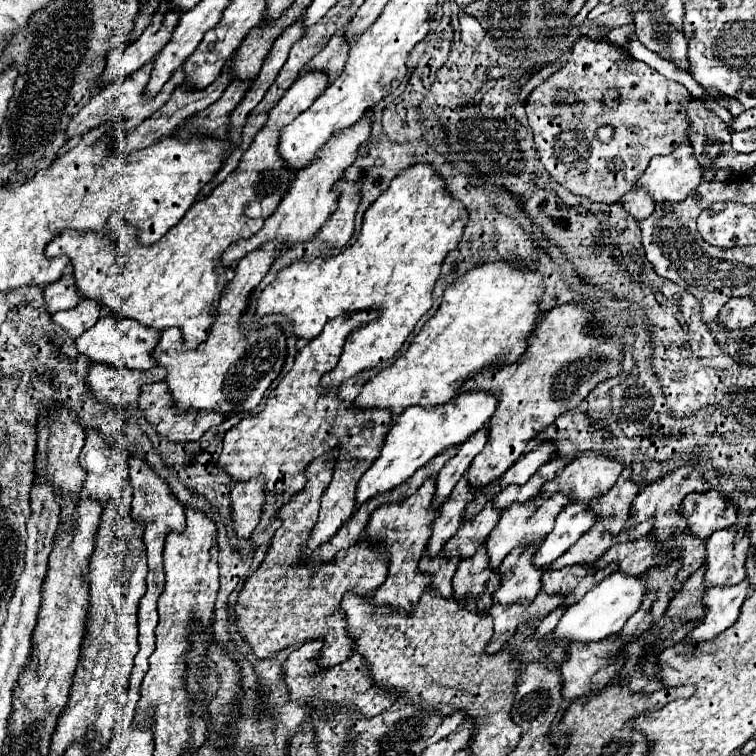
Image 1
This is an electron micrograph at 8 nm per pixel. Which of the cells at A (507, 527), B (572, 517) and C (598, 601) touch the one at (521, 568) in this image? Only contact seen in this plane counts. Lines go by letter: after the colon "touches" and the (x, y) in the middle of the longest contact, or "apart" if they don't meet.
A: touches (514, 548)
B: touches (532, 559)
C: apart

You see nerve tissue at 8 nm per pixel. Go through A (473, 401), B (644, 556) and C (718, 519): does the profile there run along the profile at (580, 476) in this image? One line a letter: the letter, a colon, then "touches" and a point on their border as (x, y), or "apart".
A: apart
B: apart
C: apart

